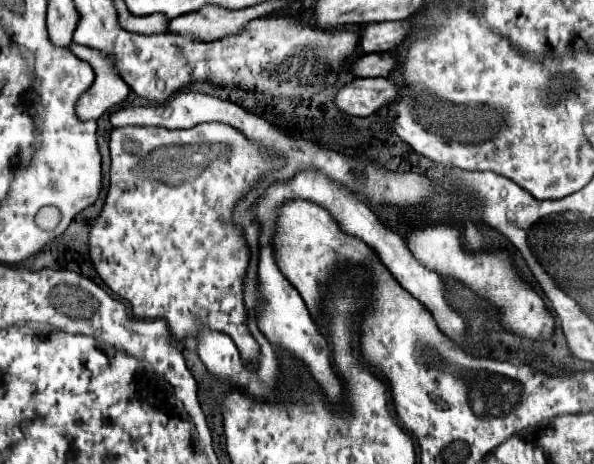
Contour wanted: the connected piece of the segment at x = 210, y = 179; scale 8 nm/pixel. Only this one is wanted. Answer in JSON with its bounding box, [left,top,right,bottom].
[88,123,284,367]

